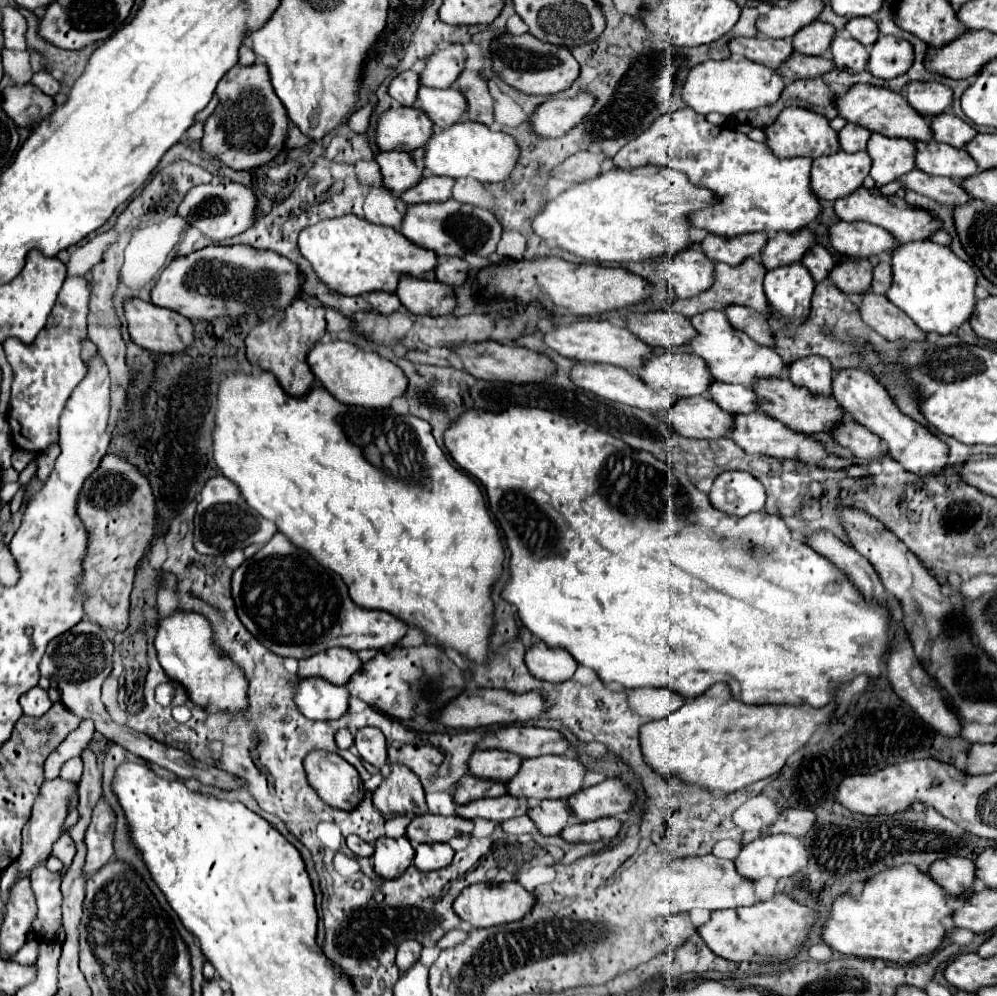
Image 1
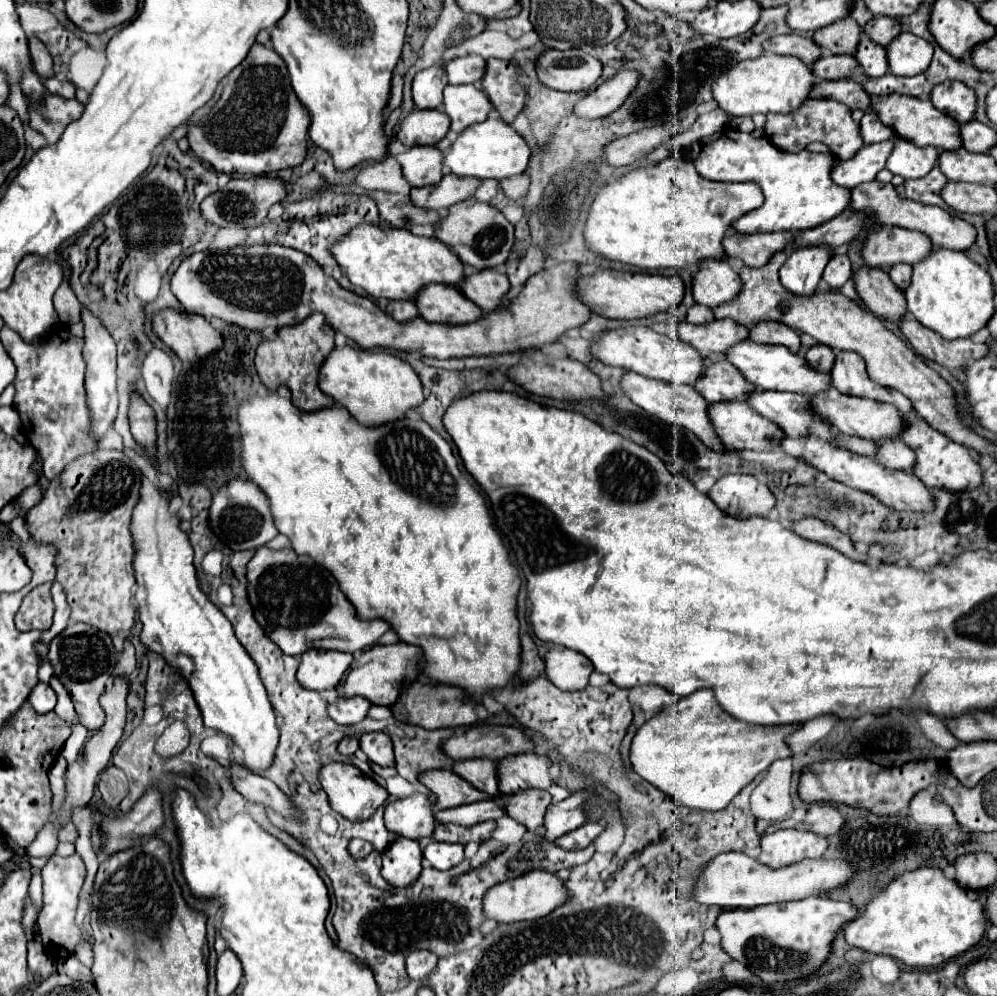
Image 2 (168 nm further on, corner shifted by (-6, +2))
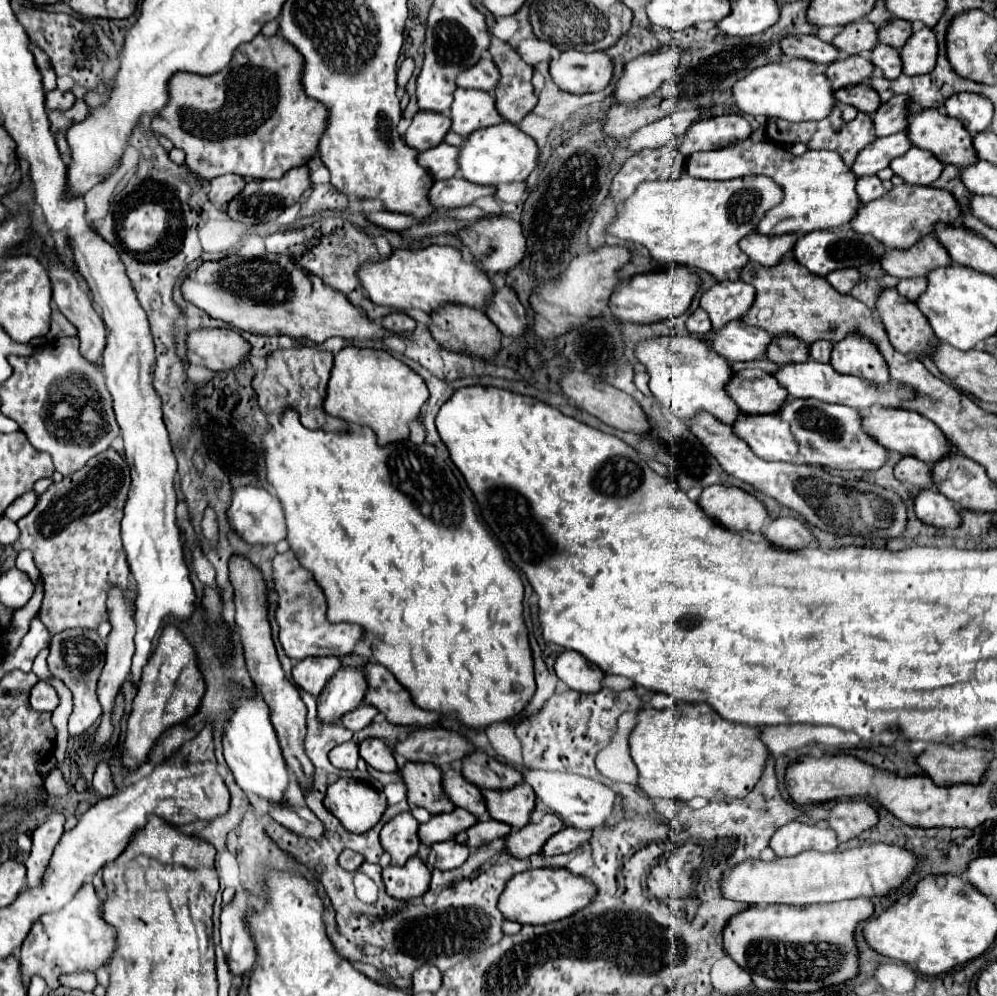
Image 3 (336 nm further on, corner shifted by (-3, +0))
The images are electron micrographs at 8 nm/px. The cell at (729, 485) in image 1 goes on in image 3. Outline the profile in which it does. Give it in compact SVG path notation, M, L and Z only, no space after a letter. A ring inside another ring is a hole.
M708 486L698 496L698 506L708 518L734 532L760 532L768 520L762 502L734 486Z

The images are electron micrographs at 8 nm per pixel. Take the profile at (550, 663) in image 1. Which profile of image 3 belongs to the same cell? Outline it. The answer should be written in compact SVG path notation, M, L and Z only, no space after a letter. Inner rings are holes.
M566 650L564 654L560 654L554 670L556 676L572 690L598 692L602 688L604 672L596 664L588 662L580 652Z

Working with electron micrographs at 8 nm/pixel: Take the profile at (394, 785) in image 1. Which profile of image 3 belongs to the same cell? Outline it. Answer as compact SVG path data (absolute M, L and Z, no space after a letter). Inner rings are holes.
M402 812L384 824L380 832L380 844L390 854L390 864L402 866L410 856L418 854L418 822L410 812Z

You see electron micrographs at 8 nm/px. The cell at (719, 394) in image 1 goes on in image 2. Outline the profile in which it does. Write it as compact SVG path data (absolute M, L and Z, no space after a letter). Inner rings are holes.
M753 390L747 396L747 404L763 418L781 426L789 436L817 436L839 446L831 434L831 426L811 410L809 396L777 390Z

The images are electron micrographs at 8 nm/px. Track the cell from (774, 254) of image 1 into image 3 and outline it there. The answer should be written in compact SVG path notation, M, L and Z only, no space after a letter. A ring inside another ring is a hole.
M902 184L894 186L882 198L864 204L850 226L858 230L858 234L874 234L886 248L910 248L922 236L934 234L938 224L954 224L960 218L960 206L952 192L932 188L932 186L912 186Z

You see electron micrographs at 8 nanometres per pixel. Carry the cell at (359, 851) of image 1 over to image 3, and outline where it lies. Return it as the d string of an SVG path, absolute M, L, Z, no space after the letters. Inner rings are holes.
M344 850L344 852L338 856L338 864L340 864L344 870L348 870L348 872L356 872L362 862L364 862L362 854L352 852L352 850Z

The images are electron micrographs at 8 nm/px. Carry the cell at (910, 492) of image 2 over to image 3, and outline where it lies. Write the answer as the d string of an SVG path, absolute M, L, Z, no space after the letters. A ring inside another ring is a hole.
M936 488L914 490L914 508L922 522L936 528L958 528L962 522L962 512L956 510L954 502L944 498Z

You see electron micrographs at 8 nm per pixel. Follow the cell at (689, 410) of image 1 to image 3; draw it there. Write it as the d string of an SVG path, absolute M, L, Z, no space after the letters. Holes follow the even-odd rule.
M740 416L734 434L742 438L754 454L770 462L798 462L798 442L790 432L790 424L778 416Z

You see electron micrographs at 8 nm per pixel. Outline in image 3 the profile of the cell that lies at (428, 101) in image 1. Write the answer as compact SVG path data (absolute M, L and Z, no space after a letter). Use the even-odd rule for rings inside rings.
M458 88L454 92L450 116L452 116L452 130L460 136L468 136L474 130L504 122L504 118L500 118L494 106L492 94L466 88Z

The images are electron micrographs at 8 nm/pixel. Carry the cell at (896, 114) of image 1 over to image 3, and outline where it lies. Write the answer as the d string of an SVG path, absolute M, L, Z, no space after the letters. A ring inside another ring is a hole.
M910 110L906 132L914 146L932 152L944 164L952 164L956 168L966 168L966 166L972 166L974 162L978 162L970 132L962 126L962 122L958 122L958 118L950 118L948 114L942 114L940 110L920 110L920 112Z

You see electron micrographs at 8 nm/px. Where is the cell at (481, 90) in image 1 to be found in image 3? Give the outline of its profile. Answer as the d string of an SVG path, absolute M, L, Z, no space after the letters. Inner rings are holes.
M492 38L490 54L494 64L500 68L500 82L494 90L496 108L504 116L504 120L512 124L520 124L522 118L536 106L538 98L532 86L534 68L526 64L520 54L504 40Z

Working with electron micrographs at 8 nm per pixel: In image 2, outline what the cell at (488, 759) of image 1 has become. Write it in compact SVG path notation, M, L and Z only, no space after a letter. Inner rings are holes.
M473 758L473 760L459 760L455 762L453 770L463 778L471 780L471 784L477 784L483 792L497 794L497 780L499 780L499 766L497 760L491 758Z

